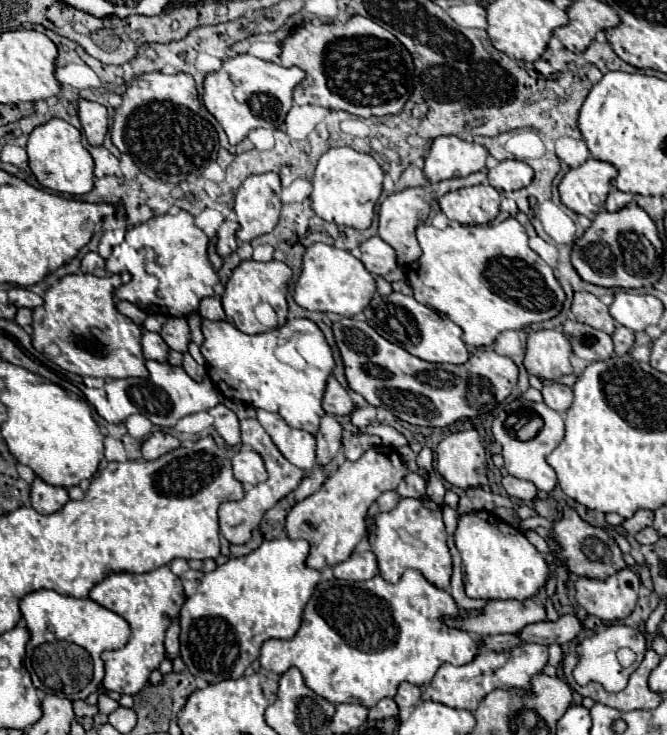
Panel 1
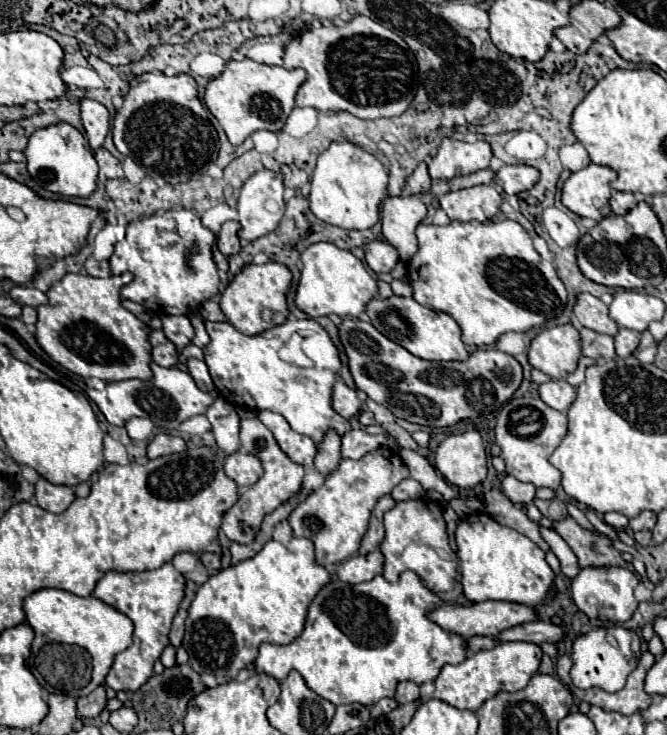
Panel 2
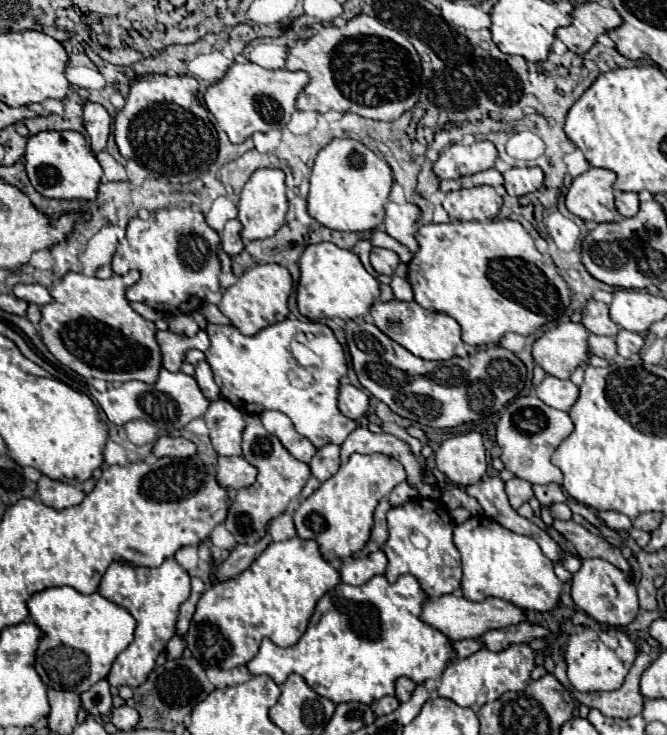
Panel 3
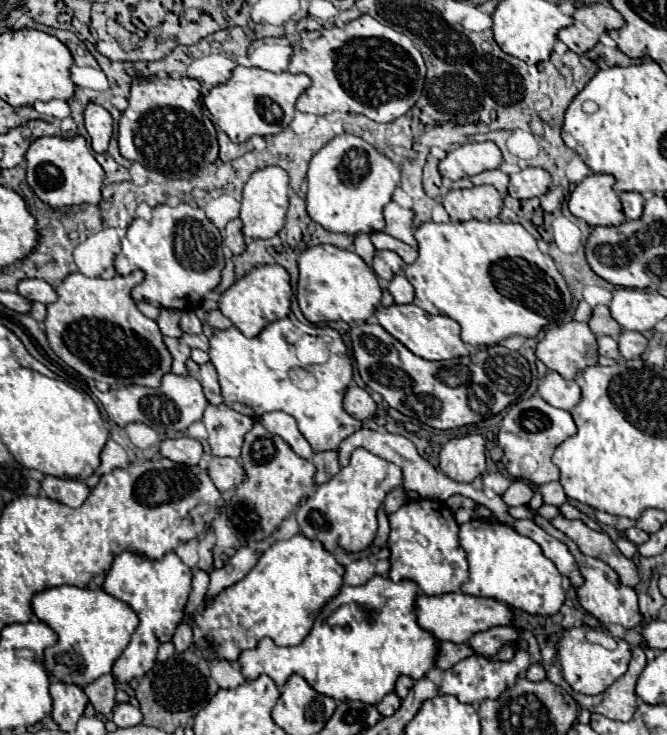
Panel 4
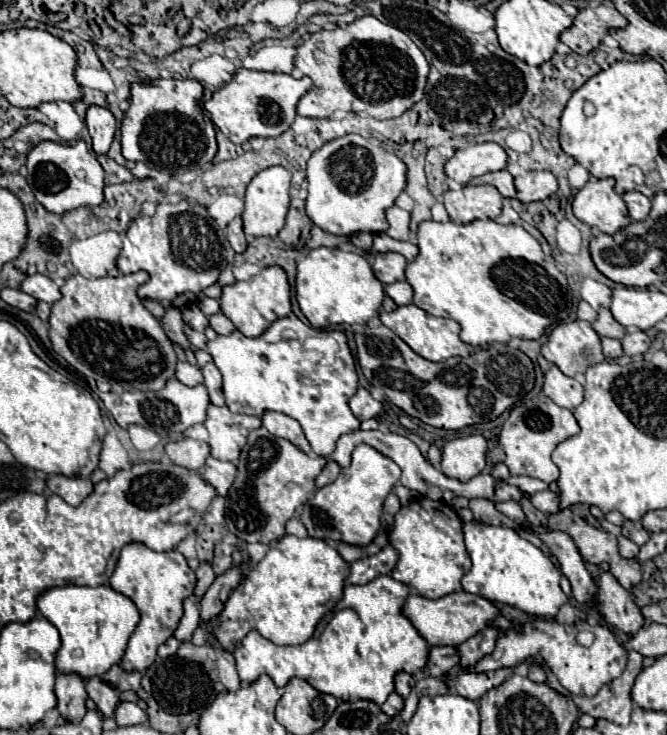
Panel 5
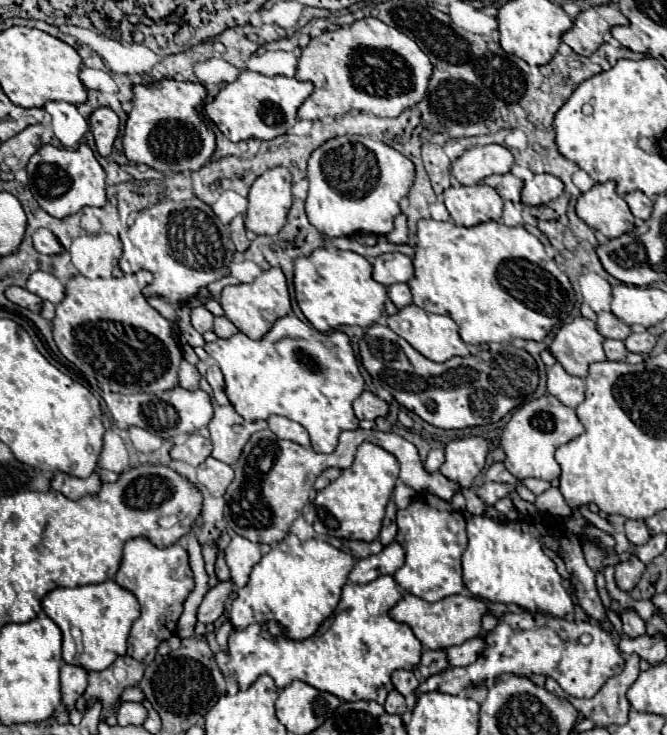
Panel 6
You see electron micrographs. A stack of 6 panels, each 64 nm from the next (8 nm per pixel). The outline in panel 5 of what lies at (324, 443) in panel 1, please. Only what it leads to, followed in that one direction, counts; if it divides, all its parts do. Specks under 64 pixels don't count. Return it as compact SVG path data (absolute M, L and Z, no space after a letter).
M328 462L328 464L324 466L324 470L322 470L322 472L318 474L318 478L316 478L316 488L322 488L322 486L334 482L334 480L338 478L338 474L340 474L340 466L338 466L336 462Z

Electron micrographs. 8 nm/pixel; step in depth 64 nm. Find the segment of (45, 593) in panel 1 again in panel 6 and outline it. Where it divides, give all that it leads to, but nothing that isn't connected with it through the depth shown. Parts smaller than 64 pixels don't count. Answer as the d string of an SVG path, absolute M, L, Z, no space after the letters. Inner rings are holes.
M106 580L100 584L88 584L78 588L56 588L42 600L44 612L60 626L64 644L62 658L68 664L82 664L86 670L104 670L118 656L126 654L126 640L134 620L140 616L140 604L136 596L116 584L116 580ZM72 626L82 630L82 638L76 640L70 630Z

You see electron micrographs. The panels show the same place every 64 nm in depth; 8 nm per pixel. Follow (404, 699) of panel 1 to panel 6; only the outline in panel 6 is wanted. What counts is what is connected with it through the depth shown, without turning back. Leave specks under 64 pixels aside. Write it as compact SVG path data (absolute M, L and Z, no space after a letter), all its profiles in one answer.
M396 670L392 674L392 684L402 696L410 696L418 688L420 682L418 682L414 670Z

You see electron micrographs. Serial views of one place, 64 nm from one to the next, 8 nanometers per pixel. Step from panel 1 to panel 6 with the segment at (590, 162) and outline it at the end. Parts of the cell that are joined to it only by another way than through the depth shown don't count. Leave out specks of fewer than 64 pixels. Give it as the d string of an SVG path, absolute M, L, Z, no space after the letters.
M614 182L596 184L592 190L584 192L578 198L576 214L608 238L618 238L636 226L636 218L632 216L626 200L616 194Z

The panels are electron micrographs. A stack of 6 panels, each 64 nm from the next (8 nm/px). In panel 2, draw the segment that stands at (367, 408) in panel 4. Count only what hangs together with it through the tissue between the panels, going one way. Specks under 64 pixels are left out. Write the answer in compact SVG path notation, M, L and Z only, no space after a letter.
M338 380L332 392L332 406L340 416L352 418L362 410L362 400L358 398L354 388L348 388L342 380Z

